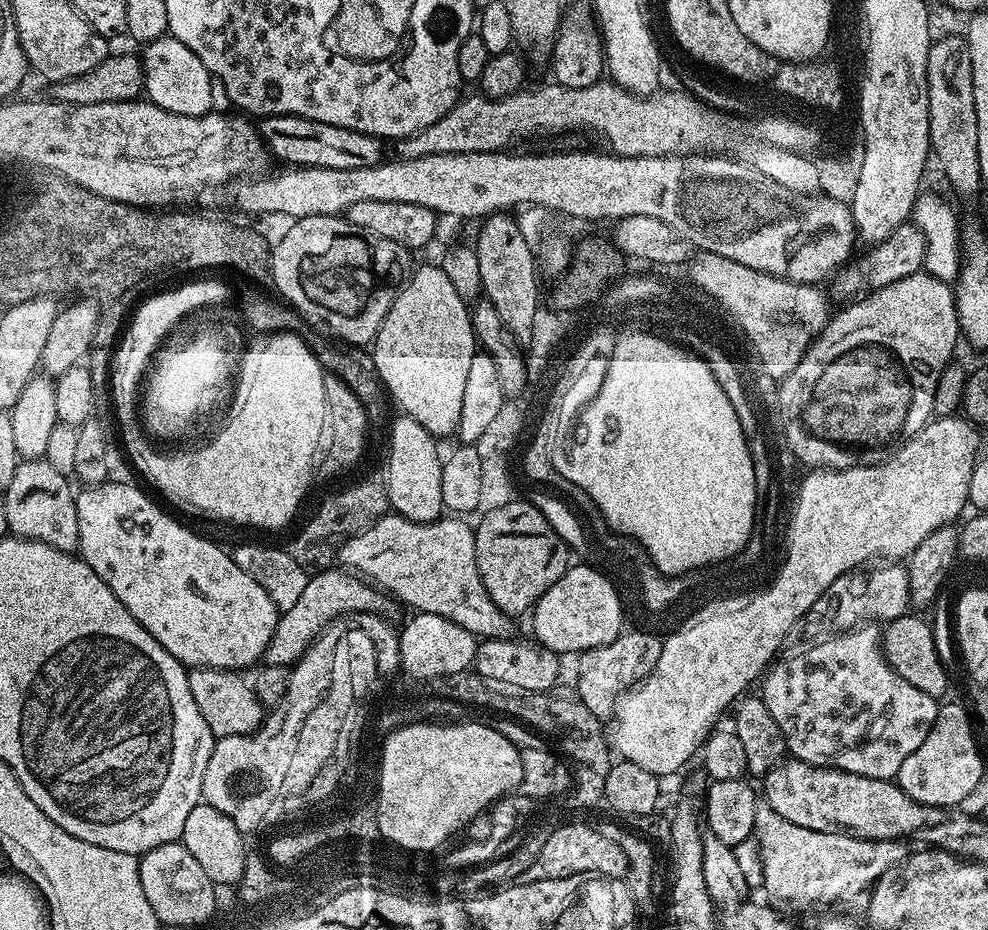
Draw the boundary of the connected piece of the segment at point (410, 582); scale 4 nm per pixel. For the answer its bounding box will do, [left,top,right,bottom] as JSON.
[338,514,510,640]

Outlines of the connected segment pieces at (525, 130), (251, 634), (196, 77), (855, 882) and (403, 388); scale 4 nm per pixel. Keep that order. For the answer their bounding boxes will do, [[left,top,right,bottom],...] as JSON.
[[398,82,721,160],[76,482,278,670],[142,34,214,116],[754,803,910,910],[370,263,478,438]]

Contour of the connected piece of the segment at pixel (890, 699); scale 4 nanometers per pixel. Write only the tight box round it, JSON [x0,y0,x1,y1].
[762,622,938,780]

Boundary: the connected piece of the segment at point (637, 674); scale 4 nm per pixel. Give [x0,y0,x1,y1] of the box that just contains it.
[575,631,663,718]

